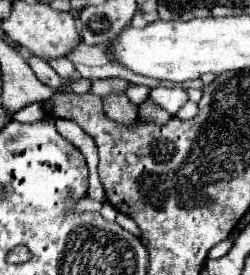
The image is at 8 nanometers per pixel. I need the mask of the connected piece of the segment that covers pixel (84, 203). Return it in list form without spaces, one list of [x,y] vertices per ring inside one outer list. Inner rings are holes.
[[[82,197],[78,201],[74,201],[74,209],[78,213],[86,213],[86,211],[100,211],[100,203],[92,201],[90,197]]]

